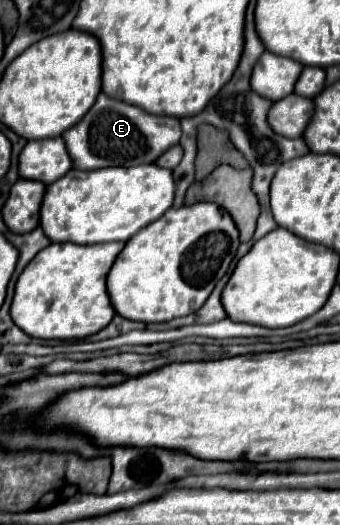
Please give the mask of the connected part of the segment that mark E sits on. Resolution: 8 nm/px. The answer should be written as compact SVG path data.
M99 94L93 108L81 118L79 124L63 134L73 168L97 170L107 166L137 166L155 162L167 148L179 144L181 122L171 116L153 116L139 106Z

